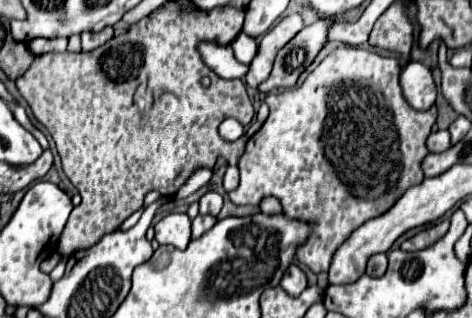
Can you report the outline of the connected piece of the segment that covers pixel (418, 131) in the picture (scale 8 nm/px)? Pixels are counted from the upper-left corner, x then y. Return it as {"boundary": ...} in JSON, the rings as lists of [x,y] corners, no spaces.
{"boundary":[[[338,46],[332,56],[326,56],[324,58],[324,64],[320,64],[308,78],[306,82],[300,86],[300,88],[292,88],[292,90],[284,90],[280,96],[278,94],[268,94],[266,96],[266,104],[270,106],[270,116],[268,120],[264,122],[264,126],[246,142],[246,150],[238,162],[238,168],[240,168],[240,186],[236,190],[232,190],[228,196],[234,204],[252,204],[252,206],[258,206],[260,200],[264,196],[276,196],[282,204],[282,210],[286,216],[292,216],[292,218],[298,218],[298,220],[306,220],[306,222],[312,222],[316,224],[314,226],[314,232],[310,236],[310,240],[298,248],[298,262],[308,266],[314,274],[320,274],[320,272],[328,272],[328,266],[330,266],[330,260],[332,260],[332,254],[336,252],[336,248],[358,228],[362,226],[366,220],[372,220],[372,218],[378,218],[382,216],[386,210],[390,210],[396,200],[410,188],[410,186],[416,186],[424,180],[424,172],[422,172],[422,160],[430,154],[430,150],[426,148],[426,140],[428,136],[432,134],[432,128],[436,124],[436,118],[438,118],[438,110],[436,106],[426,110],[426,112],[418,112],[414,108],[410,108],[410,104],[406,104],[406,98],[402,96],[402,88],[398,84],[398,76],[402,72],[402,66],[396,58],[386,58],[386,56],[380,56],[376,52],[370,52],[370,50],[362,50],[362,48],[354,48],[354,46]]]}

